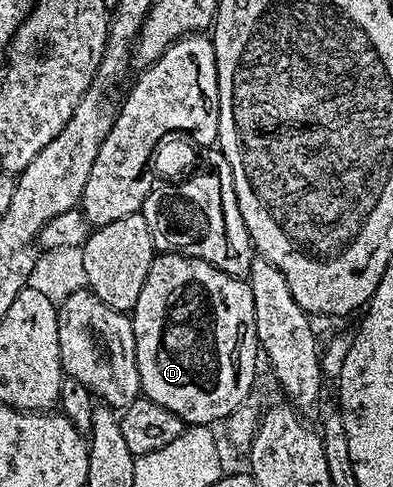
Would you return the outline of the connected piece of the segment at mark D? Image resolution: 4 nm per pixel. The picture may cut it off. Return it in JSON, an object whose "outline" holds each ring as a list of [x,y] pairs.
{"outline":[[[159,254],[151,263],[149,274],[145,278],[145,286],[141,286],[141,298],[137,298],[135,311],[130,313],[133,334],[135,335],[135,365],[139,371],[139,387],[146,399],[157,402],[165,410],[173,410],[184,425],[214,425],[214,420],[226,421],[242,406],[248,403],[251,387],[255,384],[255,363],[261,360],[261,345],[255,337],[255,311],[253,310],[253,294],[250,283],[238,276],[230,276],[217,270],[209,262],[198,260],[192,256],[178,254]]]}

